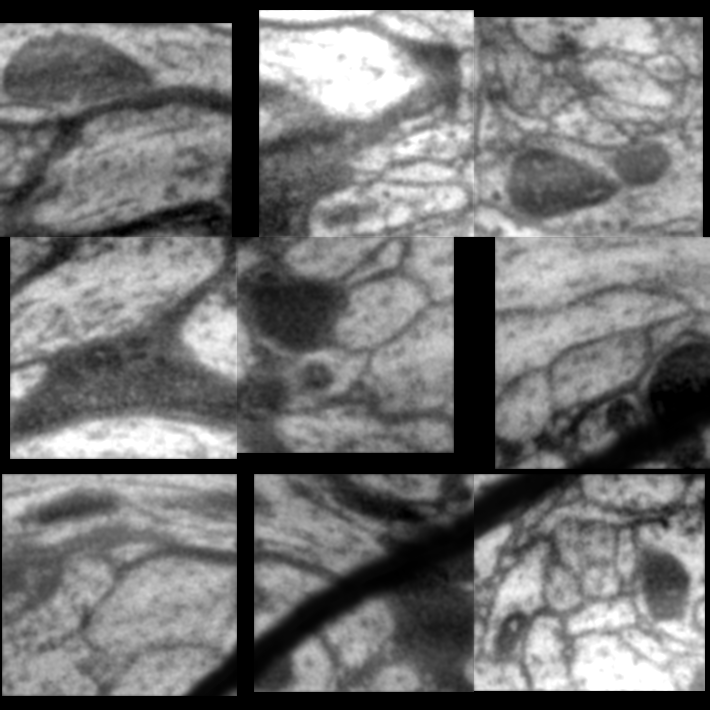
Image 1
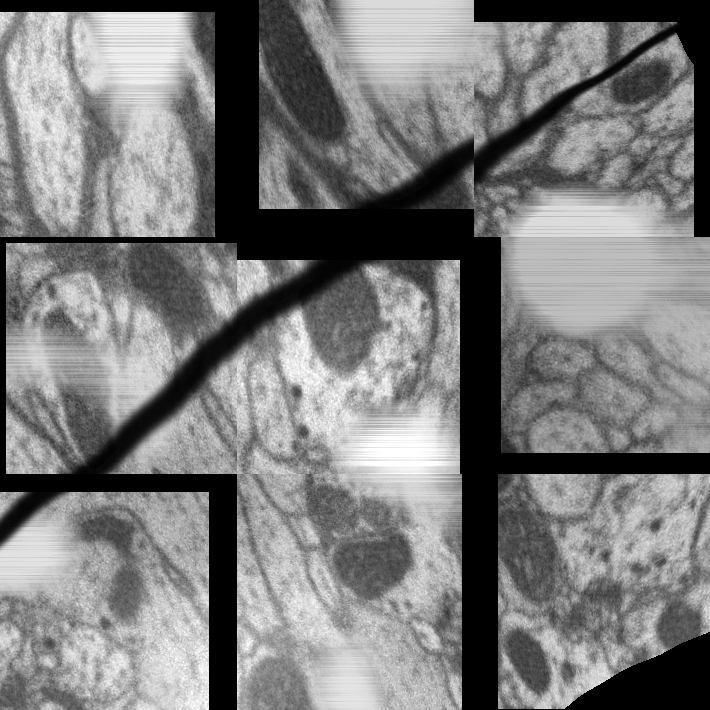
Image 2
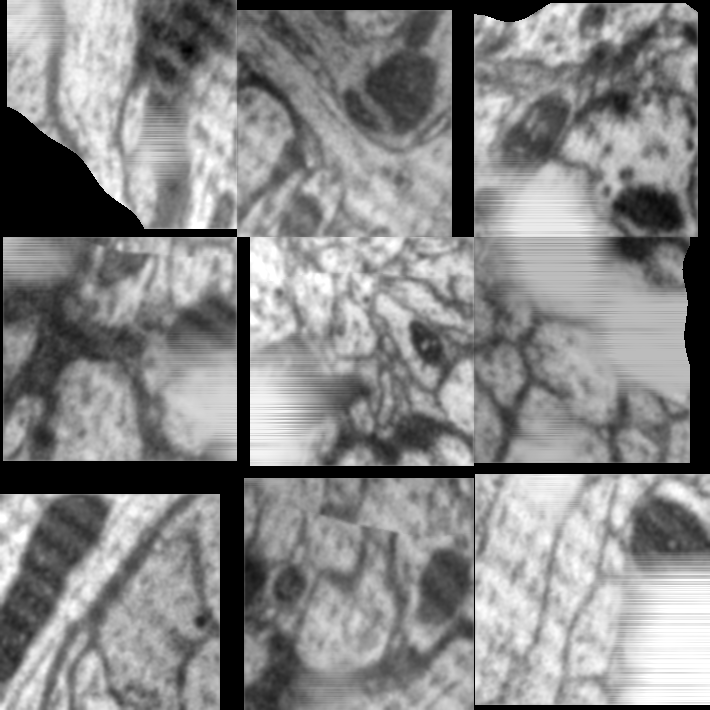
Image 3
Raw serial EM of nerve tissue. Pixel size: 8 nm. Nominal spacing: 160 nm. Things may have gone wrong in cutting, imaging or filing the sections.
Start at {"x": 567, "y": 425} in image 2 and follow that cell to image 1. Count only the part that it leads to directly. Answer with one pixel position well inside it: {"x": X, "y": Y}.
{"x": 627, "y": 478}

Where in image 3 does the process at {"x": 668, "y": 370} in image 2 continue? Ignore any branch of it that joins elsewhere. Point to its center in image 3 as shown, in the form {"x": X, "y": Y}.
{"x": 427, "y": 244}

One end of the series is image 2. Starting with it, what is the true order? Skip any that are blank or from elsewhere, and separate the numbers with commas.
2, 3, 1

